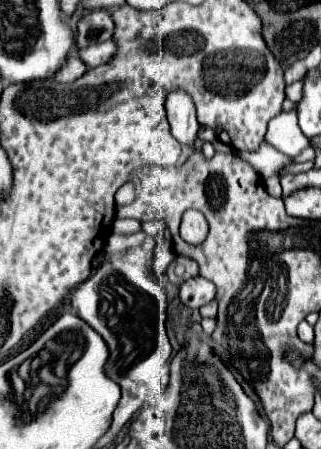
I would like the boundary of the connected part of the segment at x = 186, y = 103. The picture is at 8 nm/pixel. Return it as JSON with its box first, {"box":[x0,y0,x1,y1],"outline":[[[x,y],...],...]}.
{"box":[166,91,200,147],"outline":[[[172,91],[168,95],[166,109],[168,109],[168,121],[174,139],[184,147],[192,147],[196,143],[196,133],[200,125],[196,121],[196,107],[192,105],[188,93]]]}

